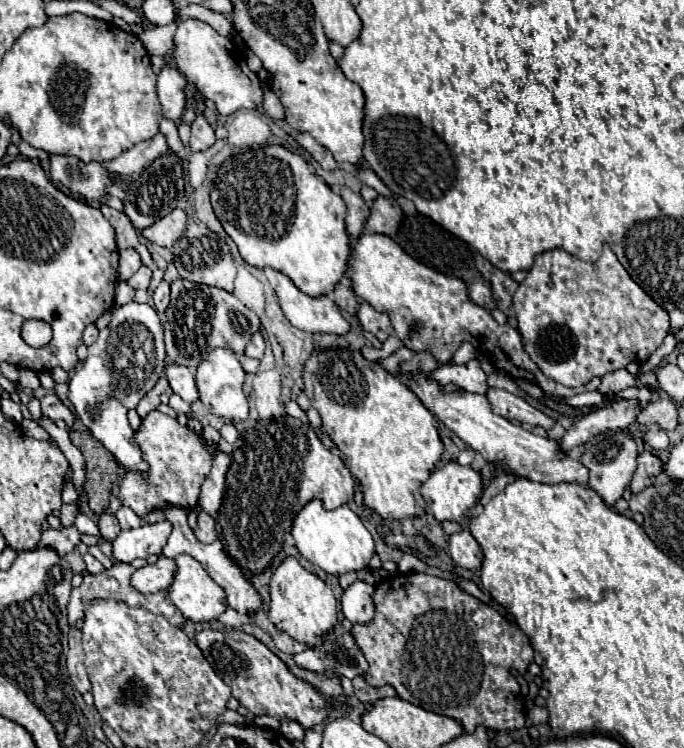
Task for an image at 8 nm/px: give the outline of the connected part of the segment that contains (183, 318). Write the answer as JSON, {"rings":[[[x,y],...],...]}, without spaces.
{"rings":[[[178,280],[172,284],[164,336],[166,336],[166,354],[174,364],[182,364],[190,370],[196,370],[196,366],[206,356],[206,344],[208,348],[226,346],[242,356],[246,344],[258,330],[260,318],[256,316],[256,312],[248,310],[234,294],[222,288],[210,288],[206,284],[194,284],[188,280]]]}

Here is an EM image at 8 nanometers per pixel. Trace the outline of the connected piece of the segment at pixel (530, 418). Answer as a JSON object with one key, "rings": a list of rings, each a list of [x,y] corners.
{"rings":[[[488,388],[486,398],[492,404],[492,412],[502,416],[502,418],[518,420],[520,424],[526,422],[530,426],[542,426],[546,430],[554,424],[552,418],[548,418],[540,410],[532,408],[524,398],[512,394],[512,392],[506,392],[502,388]]]}

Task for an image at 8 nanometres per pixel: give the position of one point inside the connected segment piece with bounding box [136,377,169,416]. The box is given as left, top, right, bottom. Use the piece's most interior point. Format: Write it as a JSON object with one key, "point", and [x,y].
{"point":[151,401]}

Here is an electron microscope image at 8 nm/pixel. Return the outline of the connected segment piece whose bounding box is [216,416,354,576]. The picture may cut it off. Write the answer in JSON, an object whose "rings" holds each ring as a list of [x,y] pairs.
{"rings":[[[286,416],[268,422],[258,420],[248,426],[244,434],[244,444],[232,454],[232,466],[226,476],[226,488],[226,498],[216,520],[218,530],[224,536],[224,544],[230,556],[234,556],[234,560],[238,560],[242,568],[246,568],[246,576],[252,576],[254,572],[260,572],[266,566],[270,566],[272,558],[284,544],[284,536],[290,532],[292,518],[302,510],[306,502],[310,502],[312,498],[320,498],[326,510],[334,510],[352,500],[354,478],[350,470],[342,464],[342,460],[328,448],[324,448],[324,444],[318,440],[318,436],[308,424]]]}

